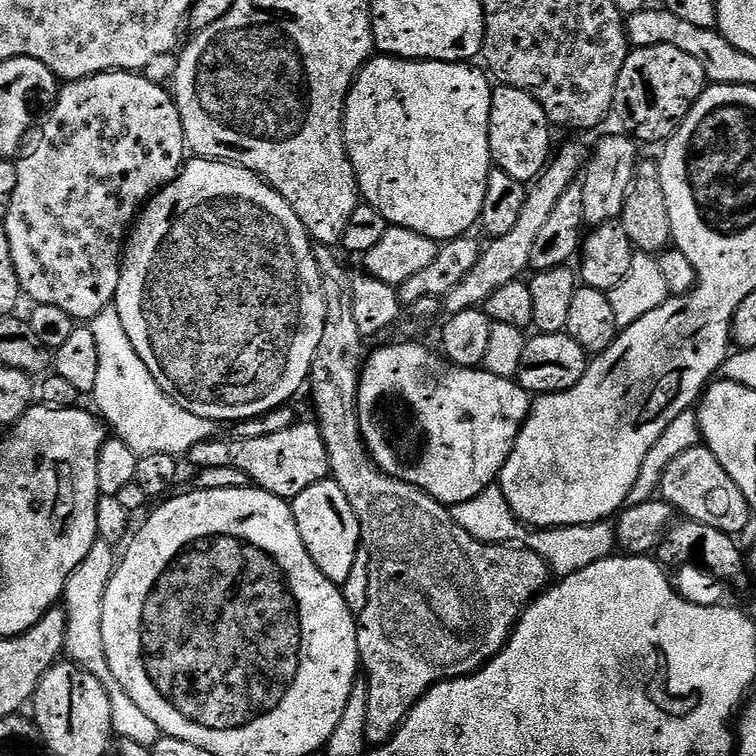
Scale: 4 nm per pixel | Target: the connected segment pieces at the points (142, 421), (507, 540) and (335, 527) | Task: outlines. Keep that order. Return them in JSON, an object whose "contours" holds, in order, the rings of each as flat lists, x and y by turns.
{"contours":[[[110,306,102,310,102,314,98,314,90,321,90,327,98,345,98,382,94,393,97,409,95,408,95,411,102,417,103,423,111,431,113,428,116,431,113,433,122,442,126,442,130,450,136,452,137,457,146,454,170,454,180,458,191,448,198,446,198,442,213,439,217,435,215,433,218,428,217,421,202,418,198,414,190,414,190,410,175,404,162,390,162,386,158,386,154,374,146,370,146,362,138,358,130,338,126,338,126,330,122,330,122,318,118,318,115,307]],[[499,486,482,490,482,494,470,498,470,502,451,505,450,511,452,520,458,526,462,526,462,530,466,530,466,534,470,534,475,540,480,540,483,544,510,544,528,548,539,554,548,564,549,569,555,575,557,572,557,577,560,578,606,559,613,555,617,547,616,533,613,525,608,522,530,530,529,525,516,519]],[[329,478,322,482,314,482,314,486,306,486,302,494,291,500,294,522,298,526,298,534,302,534,302,542,318,570,332,584,342,586,354,570,354,558,362,547,360,523,342,490,335,480]]]}

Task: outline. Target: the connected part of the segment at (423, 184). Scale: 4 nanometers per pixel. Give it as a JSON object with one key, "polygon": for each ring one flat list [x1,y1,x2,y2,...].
{"polygon":[[380,54,360,69,360,75,352,83,348,98,344,101,344,145,352,169,356,171,356,187,360,189,361,197,367,204,374,206,374,210,378,210,378,214,382,214,382,218,386,218,389,225,414,230,414,234,422,234,437,242,457,240,460,236,469,235,473,231,472,227,477,227,482,214,482,202,486,202,488,176,494,167,488,137,493,85,488,84,489,77,483,71,480,73,472,67,476,66,468,62,451,64,441,60,398,60,395,56]]}

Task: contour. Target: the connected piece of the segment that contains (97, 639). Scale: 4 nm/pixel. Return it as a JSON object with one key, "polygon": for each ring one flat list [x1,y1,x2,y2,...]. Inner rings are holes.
{"polygon":[[97,539,96,544,90,546,90,554,86,554,86,558,80,563,78,570,74,570,74,574,70,574,62,597,63,607,68,613,64,656,71,663,94,674,94,678,98,678,98,682,102,682,102,686,110,698,113,733,120,740,138,742,138,746,146,746,151,749,160,741,161,730,158,726,154,726,151,718,146,718,146,714,142,714,142,710,135,704,134,698,130,698,130,694,126,694,126,690,122,690,118,678,114,678,108,665,106,646,102,646,102,602,106,594,106,586,110,582,113,572,116,571,117,563,117,549,113,545,107,544,106,541]]}

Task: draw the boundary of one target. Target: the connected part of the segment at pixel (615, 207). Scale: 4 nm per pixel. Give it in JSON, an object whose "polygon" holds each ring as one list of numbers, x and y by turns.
{"polygon":[[631,135,604,136,591,149,590,159,582,173,582,202,584,203,584,223,599,226,619,221,628,191,636,180,636,167,640,164,641,145]]}

